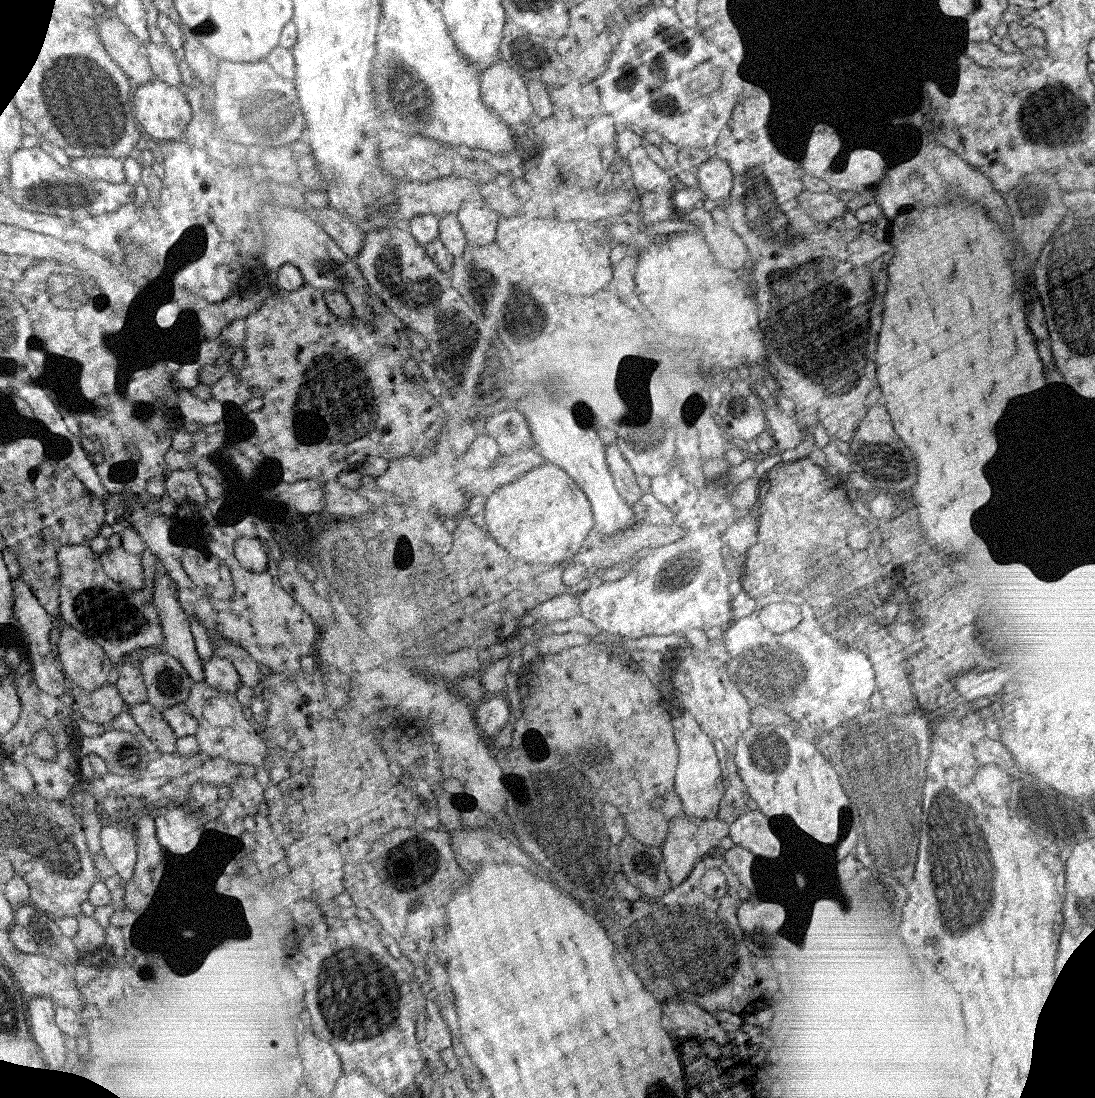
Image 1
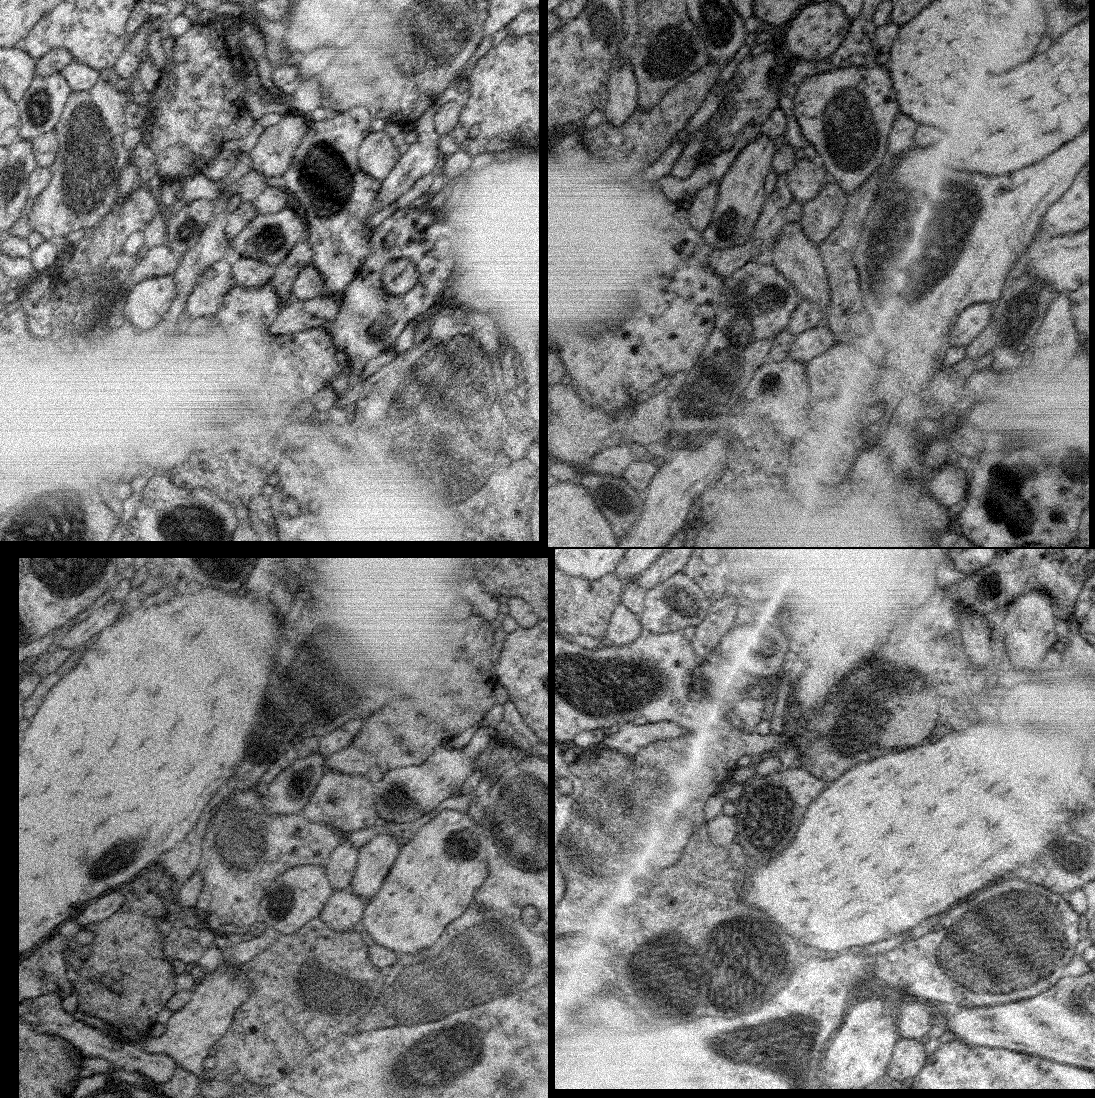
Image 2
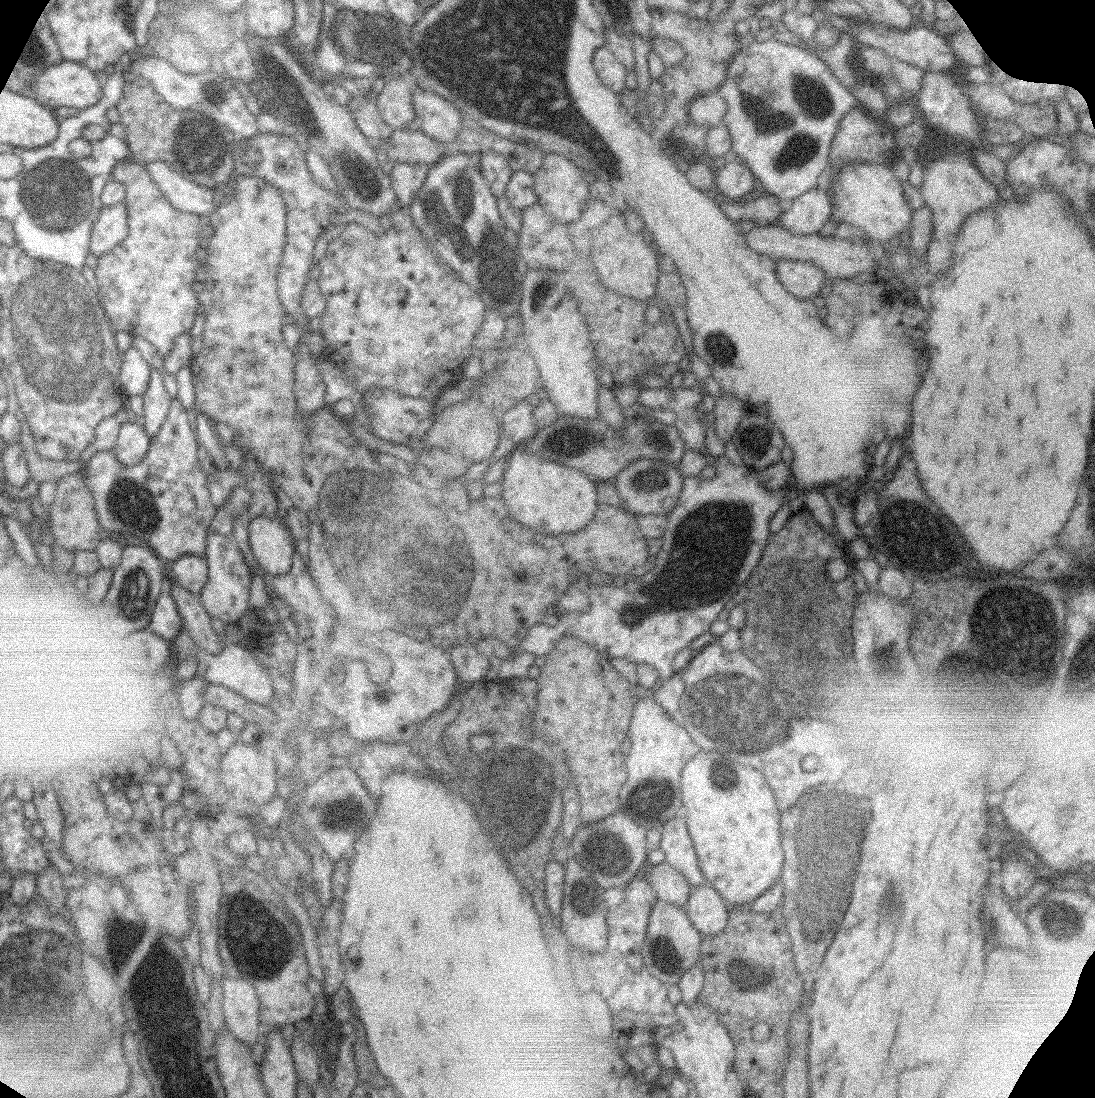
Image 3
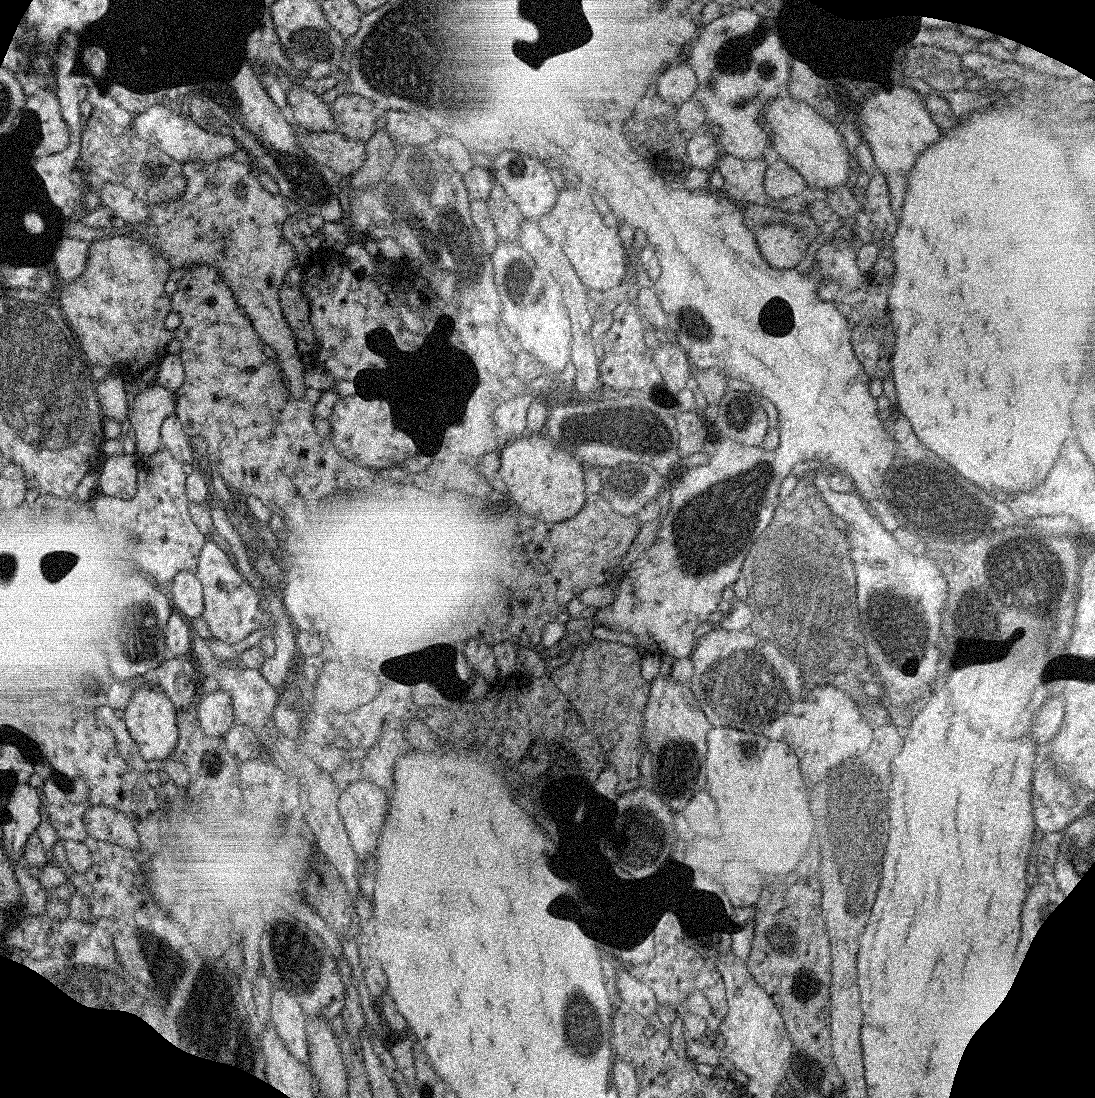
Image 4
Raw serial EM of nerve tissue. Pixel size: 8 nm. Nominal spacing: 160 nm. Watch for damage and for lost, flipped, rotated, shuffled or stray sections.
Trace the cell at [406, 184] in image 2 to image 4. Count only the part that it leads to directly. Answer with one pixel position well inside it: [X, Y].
[151, 406]

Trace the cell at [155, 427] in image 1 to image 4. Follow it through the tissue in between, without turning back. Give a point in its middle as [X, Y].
[117, 307]

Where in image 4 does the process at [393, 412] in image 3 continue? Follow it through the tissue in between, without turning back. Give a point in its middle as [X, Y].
[379, 433]

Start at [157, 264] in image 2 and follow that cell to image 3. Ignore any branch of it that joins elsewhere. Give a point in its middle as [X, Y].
[137, 582]

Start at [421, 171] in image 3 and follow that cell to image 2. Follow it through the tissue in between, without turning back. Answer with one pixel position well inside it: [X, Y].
[723, 261]

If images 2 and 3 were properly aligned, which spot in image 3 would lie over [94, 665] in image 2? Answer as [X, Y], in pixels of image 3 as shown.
[365, 988]

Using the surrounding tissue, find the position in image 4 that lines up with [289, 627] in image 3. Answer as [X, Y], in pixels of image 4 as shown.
[298, 653]

